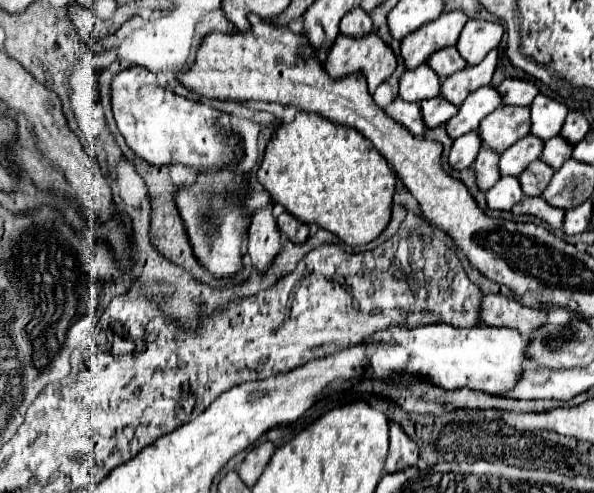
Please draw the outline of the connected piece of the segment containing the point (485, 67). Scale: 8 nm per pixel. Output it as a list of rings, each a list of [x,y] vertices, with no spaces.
[[[493,49],[479,65],[473,65],[473,67],[469,65],[461,69],[461,73],[453,73],[451,77],[447,77],[441,83],[441,97],[451,101],[455,107],[459,107],[469,93],[491,83],[495,65],[497,65],[497,51]]]

